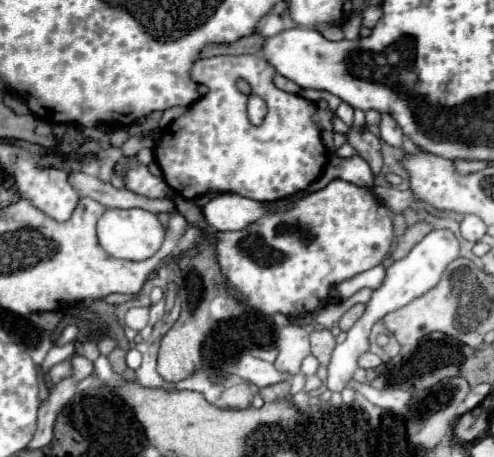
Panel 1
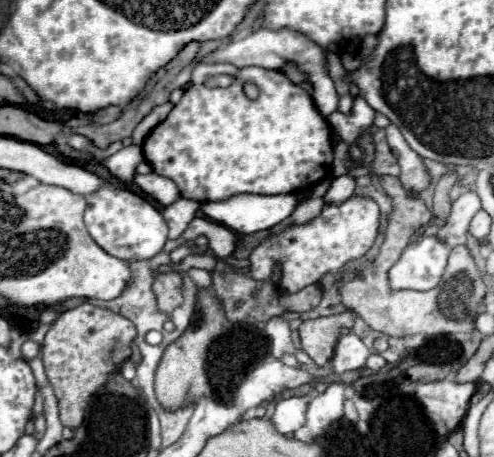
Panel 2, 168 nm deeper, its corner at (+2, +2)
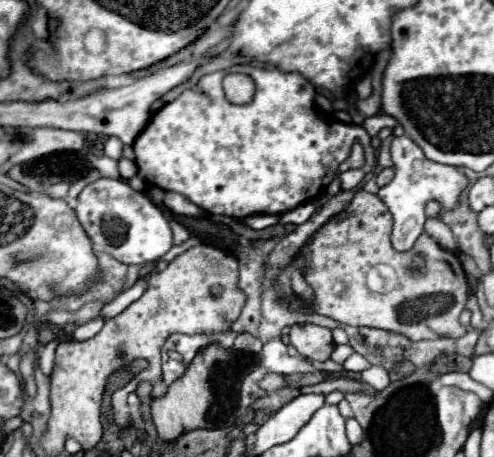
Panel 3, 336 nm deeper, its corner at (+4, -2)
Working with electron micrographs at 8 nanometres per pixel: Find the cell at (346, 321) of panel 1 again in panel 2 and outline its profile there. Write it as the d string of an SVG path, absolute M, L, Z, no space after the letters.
M345 310L341 314L331 314L317 320L303 320L303 324L299 326L299 338L301 338L303 350L317 364L321 366L327 364L333 356L341 330L353 328L353 322L355 322L353 310Z

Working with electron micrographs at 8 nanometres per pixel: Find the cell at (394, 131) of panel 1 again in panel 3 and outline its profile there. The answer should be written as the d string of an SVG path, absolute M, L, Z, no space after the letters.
M397 136L391 142L391 158L395 176L383 186L377 196L385 202L389 212L393 214L393 234L391 244L399 252L407 252L413 248L415 240L423 234L425 224L425 204L437 200L445 210L455 210L461 200L461 192L469 186L469 178L457 166L443 166L439 162L431 162L425 158L423 150L411 142L407 136Z

